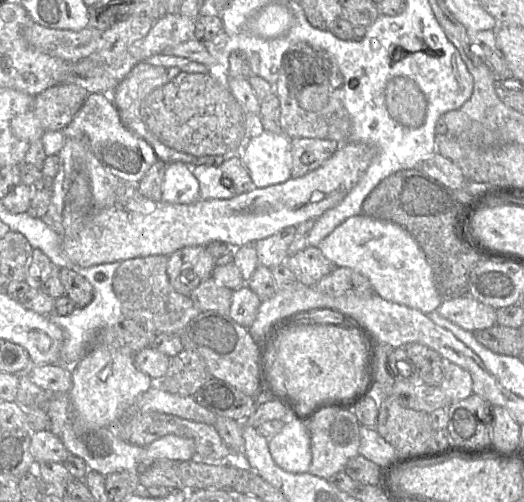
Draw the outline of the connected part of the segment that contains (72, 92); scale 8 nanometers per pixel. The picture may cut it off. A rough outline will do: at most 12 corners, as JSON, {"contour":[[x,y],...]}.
{"contour":[[72,83],[34,96],[45,131],[63,130],[89,93]]}

